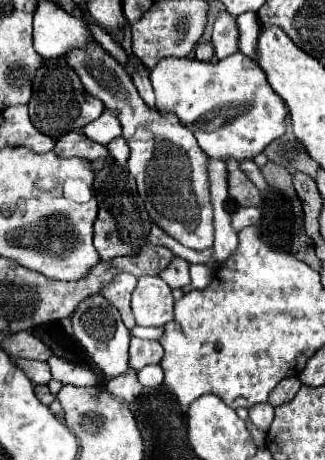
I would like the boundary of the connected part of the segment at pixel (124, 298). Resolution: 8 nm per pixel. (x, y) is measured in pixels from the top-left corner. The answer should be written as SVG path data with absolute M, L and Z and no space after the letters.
M119 272L101 290L101 294L121 312L121 318L127 328L135 326L135 318L131 314L131 294L135 290L135 284L137 278L131 272Z

